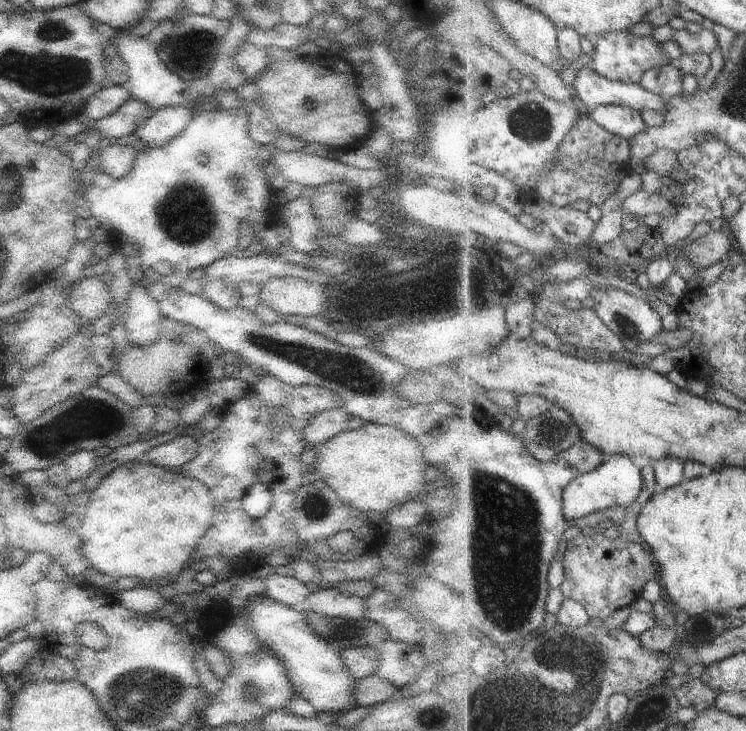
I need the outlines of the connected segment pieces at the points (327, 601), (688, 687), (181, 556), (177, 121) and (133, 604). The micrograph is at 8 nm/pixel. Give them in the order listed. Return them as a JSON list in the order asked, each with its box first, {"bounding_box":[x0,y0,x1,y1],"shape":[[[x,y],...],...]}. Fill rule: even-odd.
[{"bounding_box":[304,585,367,620],"shape":[[[324,585],[305,600],[304,608],[329,617],[360,620],[367,616],[366,599],[342,592],[334,585]]]},{"bounding_box":[674,678,720,713],"shape":[[[701,678],[692,679],[680,685],[674,692],[680,702],[680,706],[694,708],[700,713],[715,706],[720,692],[705,684]]]},{"bounding_box":[78,462,215,582],"shape":[[[129,462],[120,465],[114,472],[102,480],[102,483],[93,490],[86,507],[81,510],[81,524],[78,528],[78,534],[81,536],[82,543],[85,545],[83,552],[85,558],[91,563],[91,567],[102,574],[111,576],[114,581],[120,581],[122,578],[133,578],[144,580],[160,580],[166,578],[175,582],[179,574],[188,567],[200,540],[208,533],[208,528],[212,526],[215,516],[215,501],[210,490],[201,484],[198,480],[183,476],[181,473],[173,472],[172,469],[163,468],[150,462]]]},{"bounding_box":[135,106,194,147],"shape":[[[188,106],[162,108],[135,134],[146,147],[166,147],[188,127],[193,117],[194,112]]]},{"bounding_box":[115,586,164,614],"shape":[[[144,586],[130,591],[120,591],[115,596],[116,601],[126,609],[142,614],[155,614],[164,604],[164,596],[159,589]]]}]

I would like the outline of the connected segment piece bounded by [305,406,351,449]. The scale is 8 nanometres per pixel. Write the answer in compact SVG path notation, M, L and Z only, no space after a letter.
M343 406L322 411L306 427L305 440L307 444L316 449L336 434L344 432L350 417L351 415Z

